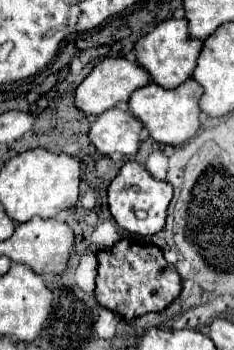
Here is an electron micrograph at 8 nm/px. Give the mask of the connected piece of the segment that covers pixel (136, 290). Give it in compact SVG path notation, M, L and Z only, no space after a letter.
M120 239L114 247L98 251L96 301L118 313L124 321L132 321L150 311L166 309L182 291L182 279L172 263L162 257L162 251L152 243Z

